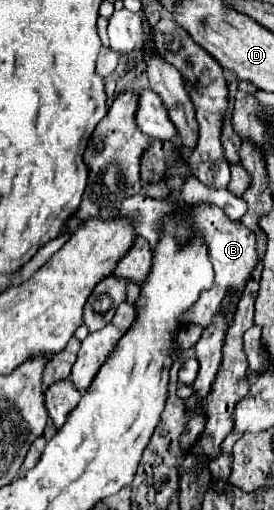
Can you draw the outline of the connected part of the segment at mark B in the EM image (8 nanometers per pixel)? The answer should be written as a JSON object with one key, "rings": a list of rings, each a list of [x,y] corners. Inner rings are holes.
{"rings":[[[196,204],[196,206],[192,206],[192,210],[190,210],[190,222],[194,224],[194,230],[198,230],[206,238],[206,246],[208,246],[210,262],[214,264],[216,278],[214,278],[212,290],[206,292],[206,294],[202,294],[200,300],[180,320],[184,324],[198,324],[198,326],[206,328],[206,326],[210,326],[212,316],[220,308],[226,290],[230,290],[230,288],[238,290],[238,292],[244,290],[244,284],[246,284],[252,268],[258,262],[256,240],[254,240],[254,234],[246,226],[242,226],[240,220],[232,222],[224,214],[224,210],[218,208],[218,206],[214,206],[214,204]]]}

